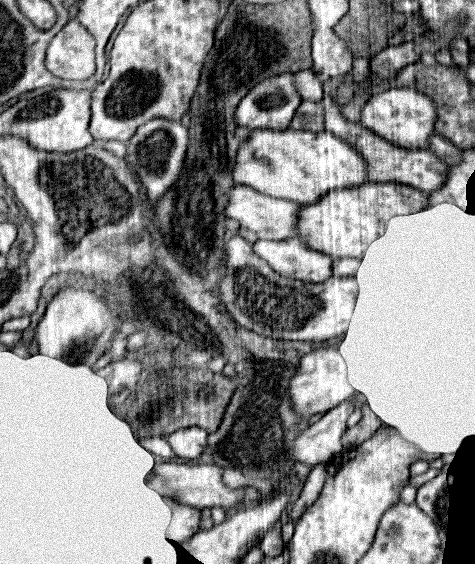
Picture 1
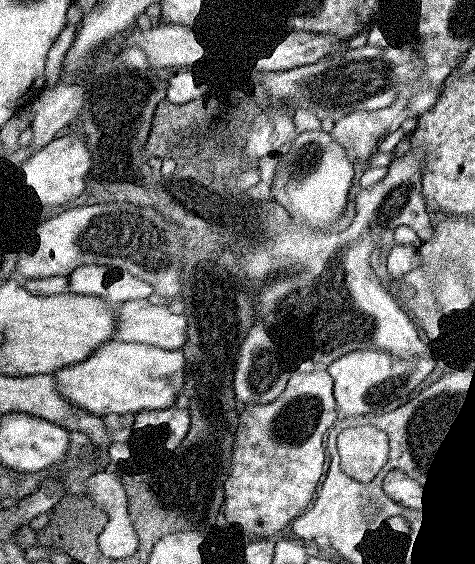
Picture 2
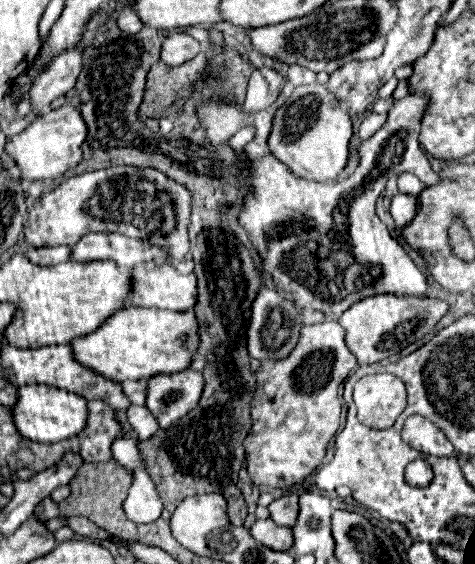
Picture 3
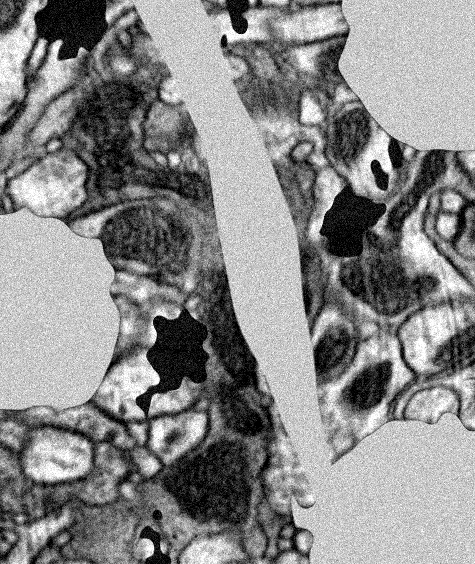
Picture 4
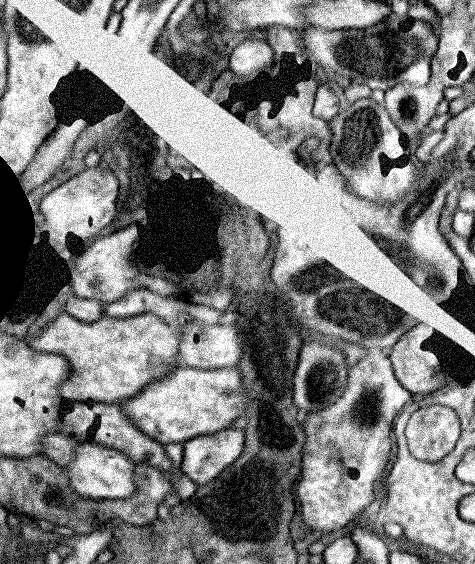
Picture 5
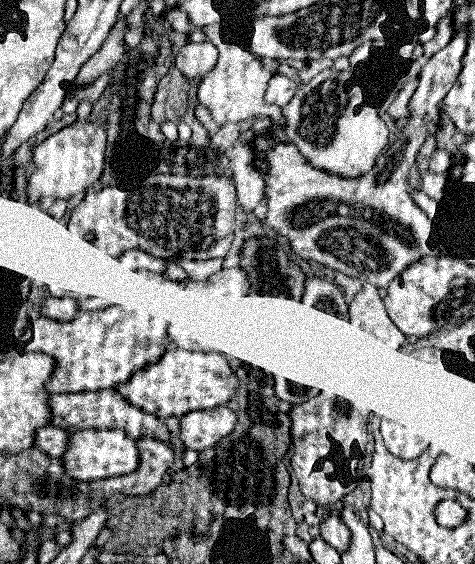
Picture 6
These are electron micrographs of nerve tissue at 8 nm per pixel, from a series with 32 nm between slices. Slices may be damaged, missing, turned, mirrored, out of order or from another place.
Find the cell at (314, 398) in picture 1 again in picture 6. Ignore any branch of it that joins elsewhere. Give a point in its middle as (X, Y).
(67, 163)

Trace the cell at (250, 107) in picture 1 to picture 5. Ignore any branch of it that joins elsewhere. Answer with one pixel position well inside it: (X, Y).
(206, 457)

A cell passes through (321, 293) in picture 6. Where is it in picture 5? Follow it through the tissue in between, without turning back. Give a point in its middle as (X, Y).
(321, 379)

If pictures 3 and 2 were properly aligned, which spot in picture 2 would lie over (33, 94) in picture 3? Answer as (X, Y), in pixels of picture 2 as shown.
(38, 123)

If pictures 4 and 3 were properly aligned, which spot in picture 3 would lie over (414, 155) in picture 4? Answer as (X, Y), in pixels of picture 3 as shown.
(371, 138)

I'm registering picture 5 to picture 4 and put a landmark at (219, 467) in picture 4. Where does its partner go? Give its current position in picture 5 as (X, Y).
(252, 485)

